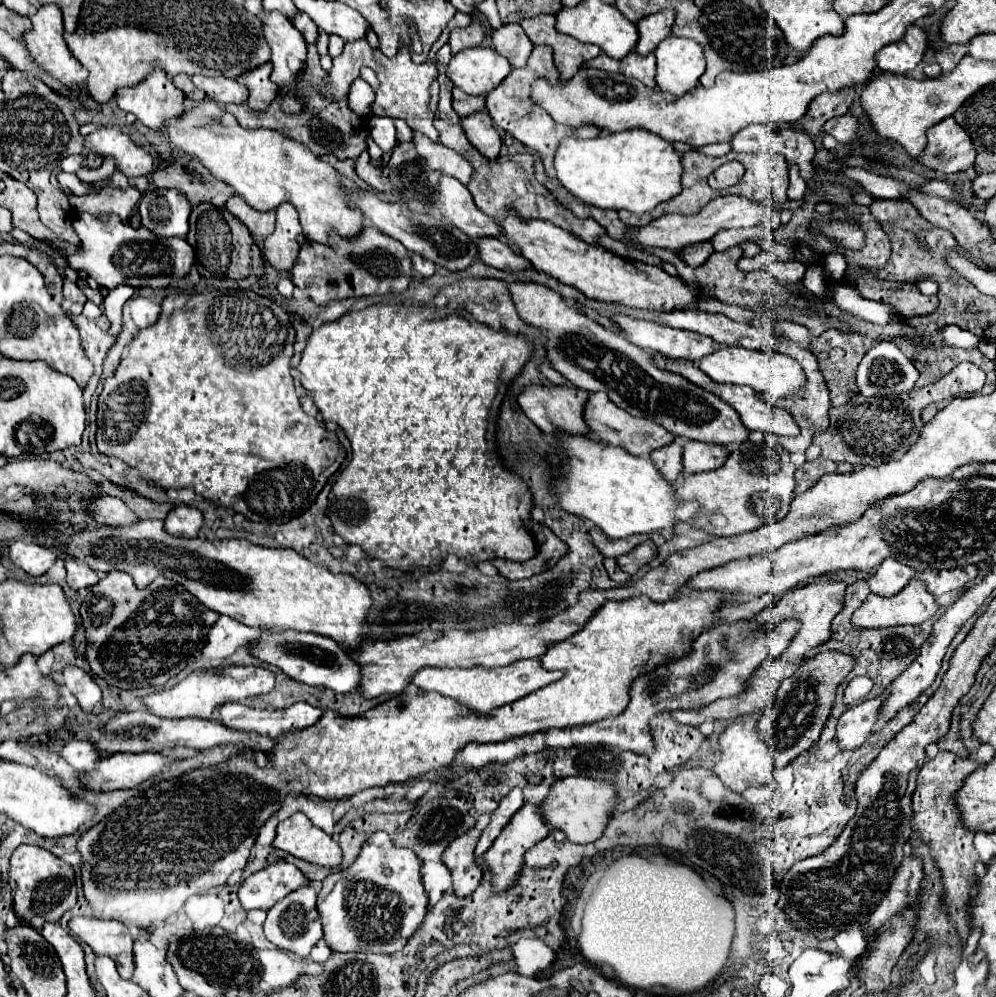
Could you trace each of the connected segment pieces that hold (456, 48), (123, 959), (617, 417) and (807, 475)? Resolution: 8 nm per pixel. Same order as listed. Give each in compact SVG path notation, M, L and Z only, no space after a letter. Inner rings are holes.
M477 11L471 13L471 25L469 27L463 27L463 29L453 29L451 31L451 39L449 39L449 45L451 45L451 51L453 53L459 53L461 49L467 49L467 47L477 47L481 45L481 41L485 39L485 25L483 21L477 17Z
M73 917L69 929L85 941L95 955L107 955L117 963L117 971L123 979L133 975L133 939L129 929L117 921L103 921L95 917Z
M603 391L589 395L589 401L585 405L585 421L599 441L613 445L613 447L623 447L625 451L629 451L631 455L637 455L637 457L649 457L651 451L655 451L675 439L661 425L657 425L649 419L643 419L643 417L633 417L627 411L619 409Z
M823 457L809 461L801 469L797 469L797 473L795 473L795 479L797 479L795 495L811 489L827 473L851 473L851 471L853 471L853 465L849 465L849 463L833 463Z

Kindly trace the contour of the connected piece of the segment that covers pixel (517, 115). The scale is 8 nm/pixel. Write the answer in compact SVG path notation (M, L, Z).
M537 45L527 61L527 65L523 69L511 69L511 73L501 81L501 85L497 85L493 91L487 93L485 97L485 107L489 111L489 115L493 117L495 125L505 129L507 133L511 133L517 141L521 141L523 145L527 145L529 149L537 151L543 159L545 165L545 173L549 177L555 177L555 169L553 169L553 155L555 149L559 145L559 139L565 137L581 137L581 139L589 139L589 137L597 137L599 129L595 125L579 125L579 127L567 127L567 125L559 125L551 119L551 115L547 115L547 111L543 111L543 107L539 107L533 99L531 99L531 83L535 79L547 79L549 83L555 85L555 81L559 81L559 69L555 67L553 61L553 51L547 45Z

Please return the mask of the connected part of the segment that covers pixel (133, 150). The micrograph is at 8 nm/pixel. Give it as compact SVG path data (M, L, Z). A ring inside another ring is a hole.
M97 129L87 135L85 149L97 157L113 157L117 171L125 177L145 177L155 171L155 157L143 147L137 147L125 133L117 129Z

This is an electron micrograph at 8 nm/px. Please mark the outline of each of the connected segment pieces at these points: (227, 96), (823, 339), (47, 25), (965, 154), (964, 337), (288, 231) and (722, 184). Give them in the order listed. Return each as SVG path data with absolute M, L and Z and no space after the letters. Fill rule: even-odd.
M195 75L193 77L195 87L199 87L209 99L217 103L245 103L247 101L247 89L241 87L235 79L227 77L203 77Z
M829 329L827 333L815 337L811 341L809 349L819 359L819 367L823 371L827 387L831 391L833 407L839 407L839 405L847 403L851 397L855 397L859 393L859 389L855 387L855 371L857 371L863 355L865 355L865 343L863 343L861 335L847 335L847 333L839 333L835 329Z
M47 3L37 7L35 15L29 15L31 19L31 31L23 33L23 41L29 49L29 53L43 65L45 71L49 71L55 79L59 79L65 87L75 89L79 87L85 79L87 79L87 69L83 65L79 65L79 61L71 55L71 51L67 49L65 41L63 41L63 17L59 7Z
M953 117L943 119L927 131L925 153L929 157L941 153L937 167L943 173L959 173L969 169L977 155L971 137L963 131L963 127L959 127L959 123L955 123Z
M947 325L941 327L937 333L943 335L943 343L947 343L949 347L965 347L965 349L973 349L977 347L979 339L973 337L969 331L957 327L957 325Z
M281 203L277 207L277 227L273 235L265 239L265 259L277 271L289 271L297 259L299 243L305 241L305 235L299 225L299 215L291 203Z
M727 163L727 165L721 165L717 171L713 171L709 175L709 185L713 189L725 189L725 187L731 187L735 183L741 181L745 169L741 163Z

